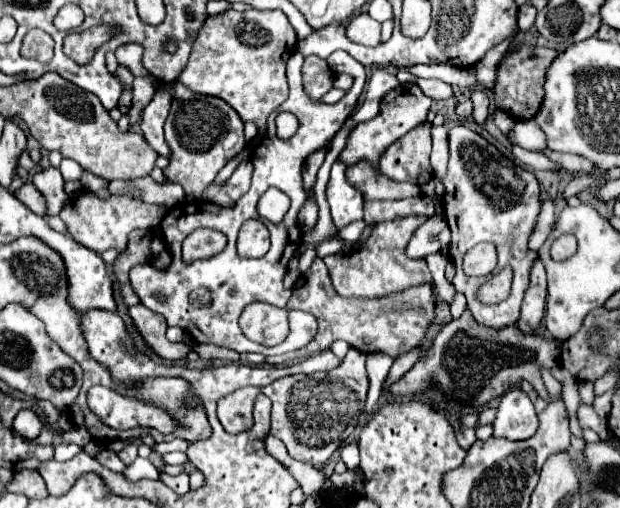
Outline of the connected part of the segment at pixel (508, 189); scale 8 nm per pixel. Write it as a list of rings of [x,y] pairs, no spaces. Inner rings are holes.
[[[457,123],[449,127],[449,151],[451,159],[449,159],[449,171],[443,179],[445,183],[443,205],[453,235],[449,245],[449,257],[457,269],[453,285],[459,293],[467,297],[469,311],[479,323],[487,327],[507,327],[519,319],[521,301],[529,287],[529,271],[535,259],[539,257],[537,251],[531,251],[527,247],[527,241],[531,237],[531,231],[535,229],[541,211],[539,183],[531,171],[515,165],[511,159],[501,155],[495,145],[487,143],[481,135],[477,135],[465,125]],[[481,241],[493,241],[497,245],[499,255],[497,271],[501,271],[505,265],[511,265],[515,269],[511,295],[499,305],[483,305],[475,299],[475,291],[489,277],[467,277],[461,269],[463,255]]]

